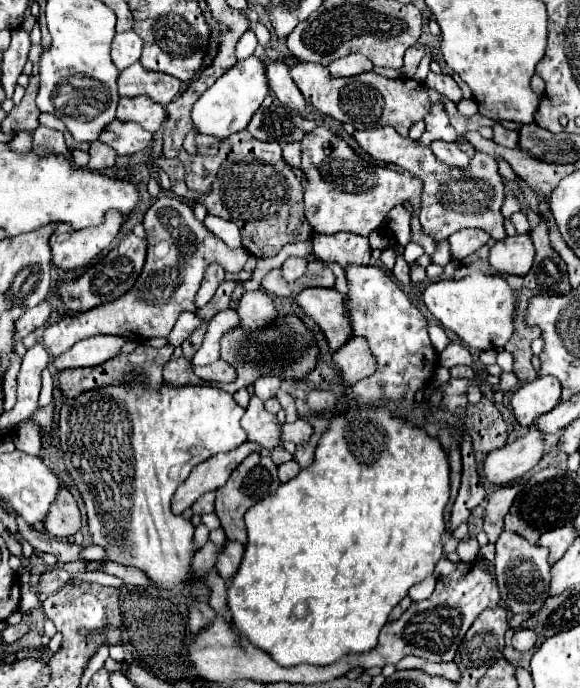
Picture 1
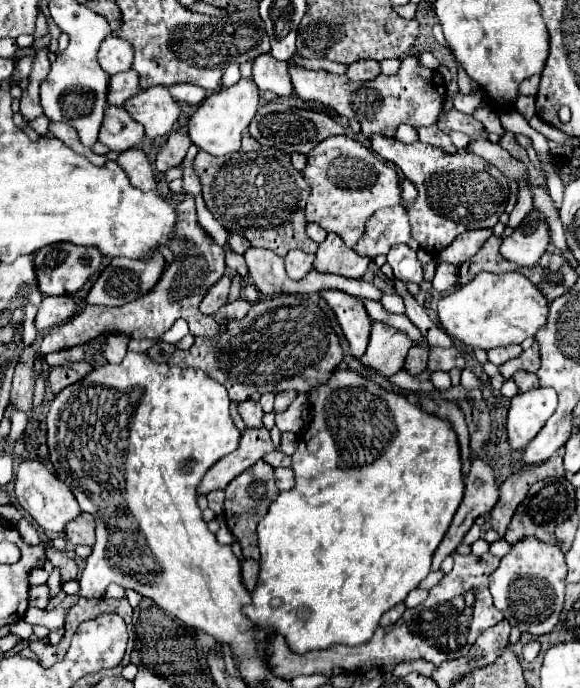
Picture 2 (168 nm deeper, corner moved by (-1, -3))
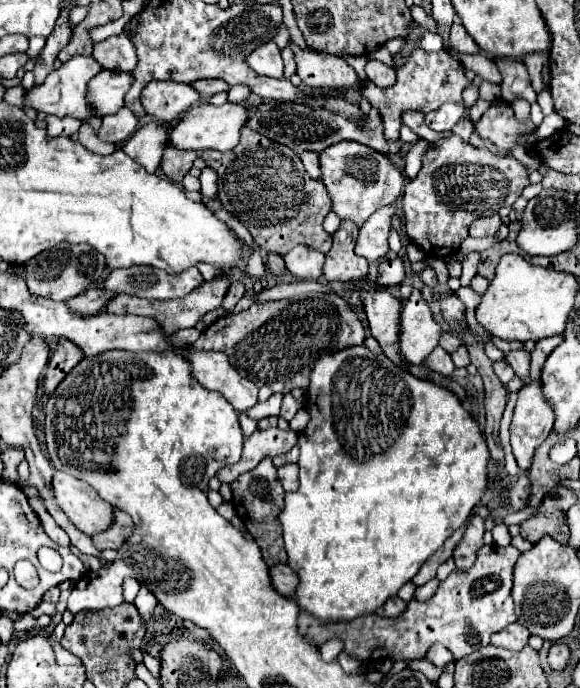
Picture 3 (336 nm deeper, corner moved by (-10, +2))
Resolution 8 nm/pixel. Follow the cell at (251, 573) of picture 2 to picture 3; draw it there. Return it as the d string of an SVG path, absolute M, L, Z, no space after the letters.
M286 564L272 566L272 568L270 568L270 574L272 574L274 588L276 588L280 594L292 598L294 590L296 590L296 586L298 586L298 574L292 572L292 568L288 568Z

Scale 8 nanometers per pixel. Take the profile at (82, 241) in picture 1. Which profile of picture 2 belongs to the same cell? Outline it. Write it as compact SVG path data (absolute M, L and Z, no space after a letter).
M53 243L41 247L35 253L35 269L39 279L39 289L43 295L69 295L83 287L83 283L99 269L105 255L97 247L81 247L73 243Z

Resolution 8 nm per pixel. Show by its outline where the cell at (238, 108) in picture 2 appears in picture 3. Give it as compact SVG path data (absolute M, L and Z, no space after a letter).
M196 104L192 106L172 128L170 132L170 146L178 150L232 150L238 144L240 130L246 124L250 112L238 104L224 104L224 106L212 106L212 104Z

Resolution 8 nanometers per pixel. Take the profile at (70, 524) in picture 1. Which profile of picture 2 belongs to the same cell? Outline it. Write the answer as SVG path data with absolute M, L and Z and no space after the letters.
M81 513L65 527L65 537L73 545L93 545L95 541L95 519L89 513Z

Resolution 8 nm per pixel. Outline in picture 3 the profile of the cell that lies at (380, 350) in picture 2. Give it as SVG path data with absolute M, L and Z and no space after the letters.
M414 288L412 298L404 302L400 318L400 352L410 364L422 364L438 346L444 328L434 320L420 290Z

